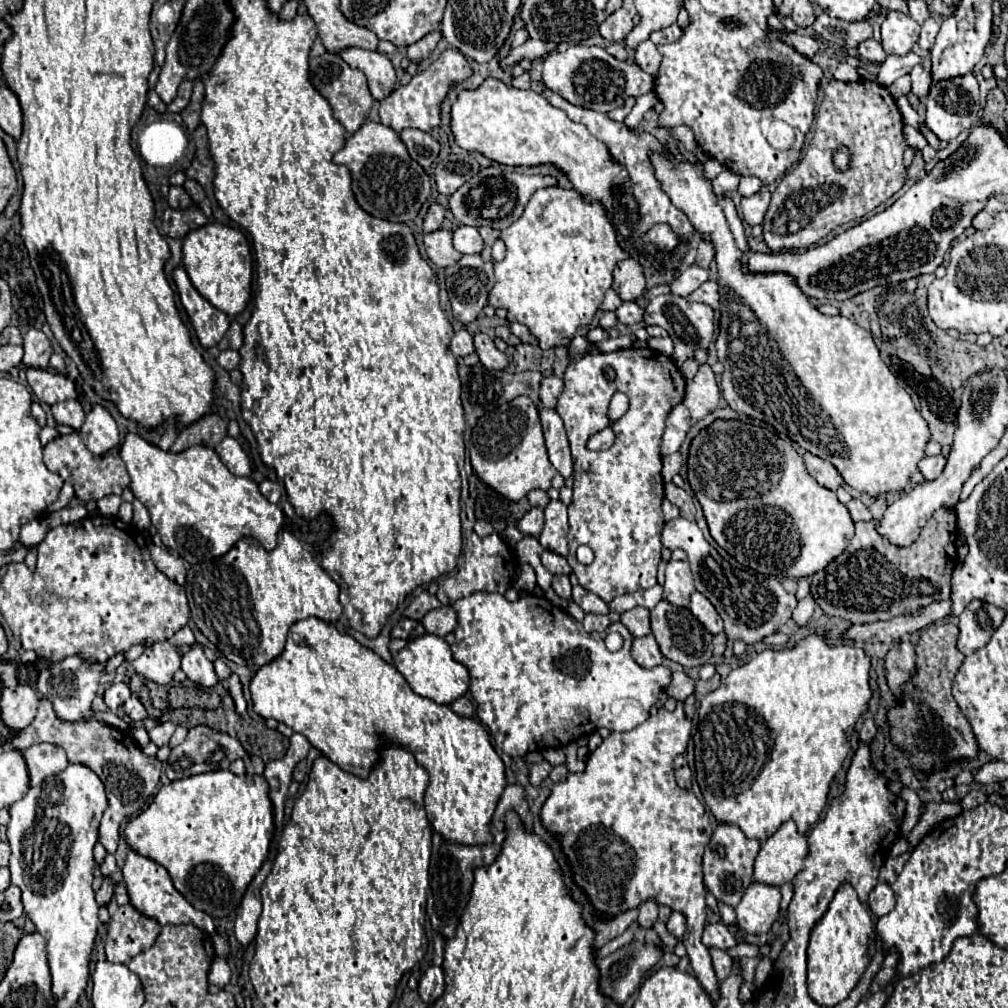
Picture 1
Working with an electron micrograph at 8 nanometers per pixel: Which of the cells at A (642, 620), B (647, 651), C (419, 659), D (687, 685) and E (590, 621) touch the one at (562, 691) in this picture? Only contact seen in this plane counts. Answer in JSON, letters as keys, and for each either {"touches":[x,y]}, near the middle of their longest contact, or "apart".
{"A":{"touches":[627,628]},"B":{"touches":[637,661]},"C":{"touches":[462,665]},"D":{"touches":[670,682]},"E":{"touches":[593,631]}}

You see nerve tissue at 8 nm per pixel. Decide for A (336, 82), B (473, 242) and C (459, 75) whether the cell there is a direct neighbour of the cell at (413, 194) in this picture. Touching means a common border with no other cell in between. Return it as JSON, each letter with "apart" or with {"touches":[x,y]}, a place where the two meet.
{"A":{"touches":[359,127]},"B":"apart","C":{"touches":[388,126]}}

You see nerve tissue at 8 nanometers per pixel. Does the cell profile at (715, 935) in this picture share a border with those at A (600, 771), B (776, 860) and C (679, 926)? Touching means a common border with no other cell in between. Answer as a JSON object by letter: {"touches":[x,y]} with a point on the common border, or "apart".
{"A":{"touches":[702,940]},"B":"apart","C":"apart"}

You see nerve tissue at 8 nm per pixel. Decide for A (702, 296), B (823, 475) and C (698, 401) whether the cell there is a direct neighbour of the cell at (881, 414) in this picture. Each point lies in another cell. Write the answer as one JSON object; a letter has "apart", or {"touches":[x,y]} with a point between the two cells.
{"A":{"touches":[718,293]},"B":{"touches":[830,463]},"C":{"touches":[719,388]}}

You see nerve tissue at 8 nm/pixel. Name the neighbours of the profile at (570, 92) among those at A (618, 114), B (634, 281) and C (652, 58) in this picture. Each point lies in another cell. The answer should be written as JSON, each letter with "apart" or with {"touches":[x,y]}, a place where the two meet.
{"A":{"touches":[621,105]},"B":"apart","C":{"touches":[644,70]}}

